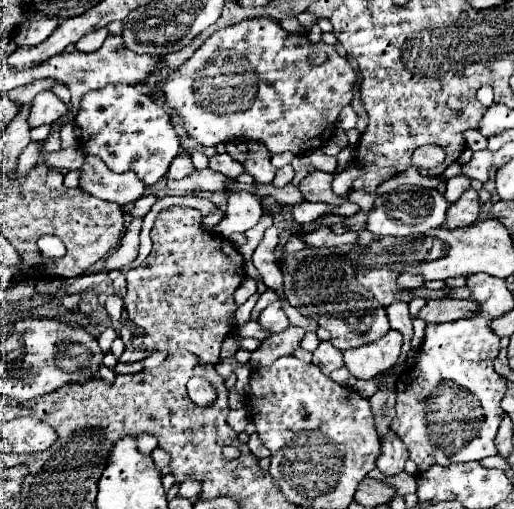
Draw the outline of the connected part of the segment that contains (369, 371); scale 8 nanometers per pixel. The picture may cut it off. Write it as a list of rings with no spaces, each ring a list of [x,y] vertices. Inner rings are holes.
[[[390,330],[384,338],[372,344],[346,350],[344,364],[354,378],[374,380],[378,374],[390,370],[396,364],[400,356],[400,346],[402,346],[402,334]]]

